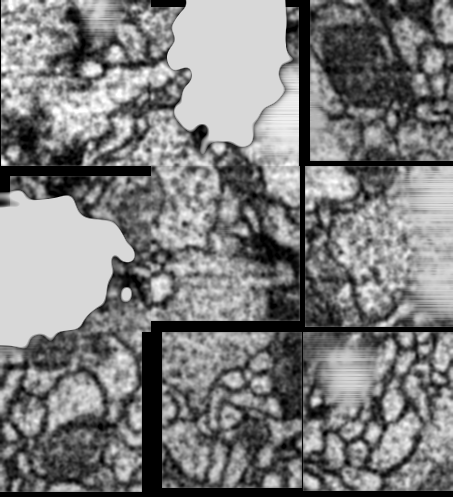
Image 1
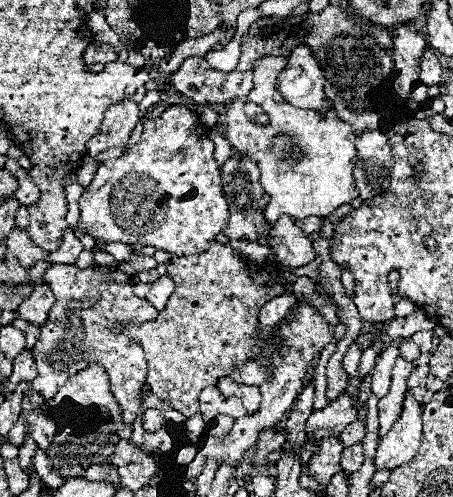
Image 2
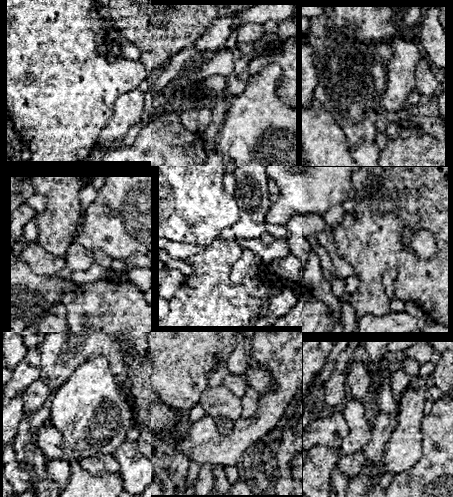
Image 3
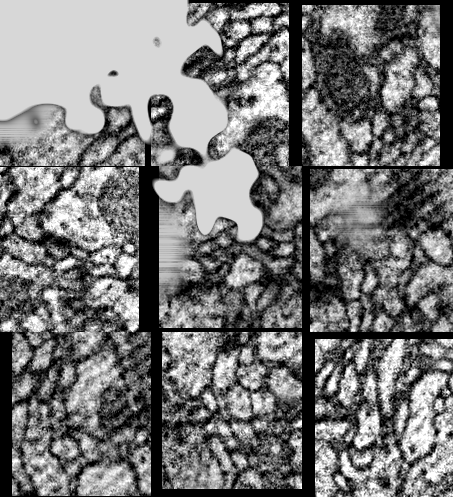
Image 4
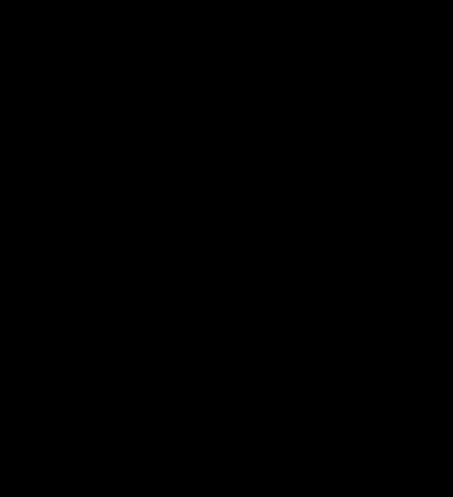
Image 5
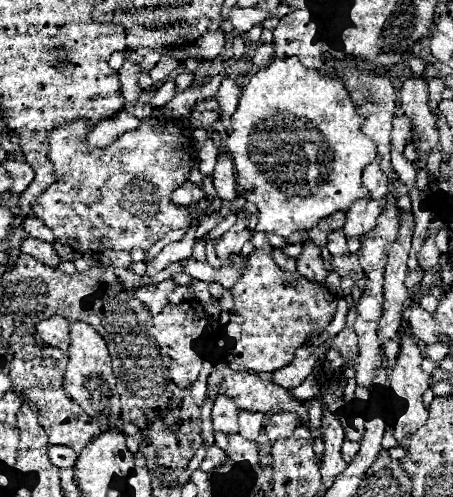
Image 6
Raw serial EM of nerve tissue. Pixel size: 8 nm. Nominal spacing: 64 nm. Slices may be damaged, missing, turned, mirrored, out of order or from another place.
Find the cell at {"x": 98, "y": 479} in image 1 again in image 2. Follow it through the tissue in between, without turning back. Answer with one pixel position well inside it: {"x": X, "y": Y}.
{"x": 106, "y": 472}

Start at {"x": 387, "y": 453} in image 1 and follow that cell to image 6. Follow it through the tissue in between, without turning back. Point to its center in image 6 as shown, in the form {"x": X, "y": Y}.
{"x": 408, "y": 382}

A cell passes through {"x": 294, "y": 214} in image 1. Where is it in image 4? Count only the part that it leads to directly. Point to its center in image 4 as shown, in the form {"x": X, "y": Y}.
{"x": 334, "y": 225}

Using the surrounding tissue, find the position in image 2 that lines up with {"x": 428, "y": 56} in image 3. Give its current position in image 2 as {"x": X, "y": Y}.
{"x": 436, "y": 50}

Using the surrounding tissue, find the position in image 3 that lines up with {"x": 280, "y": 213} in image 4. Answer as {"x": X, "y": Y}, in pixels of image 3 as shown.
{"x": 281, "y": 210}

